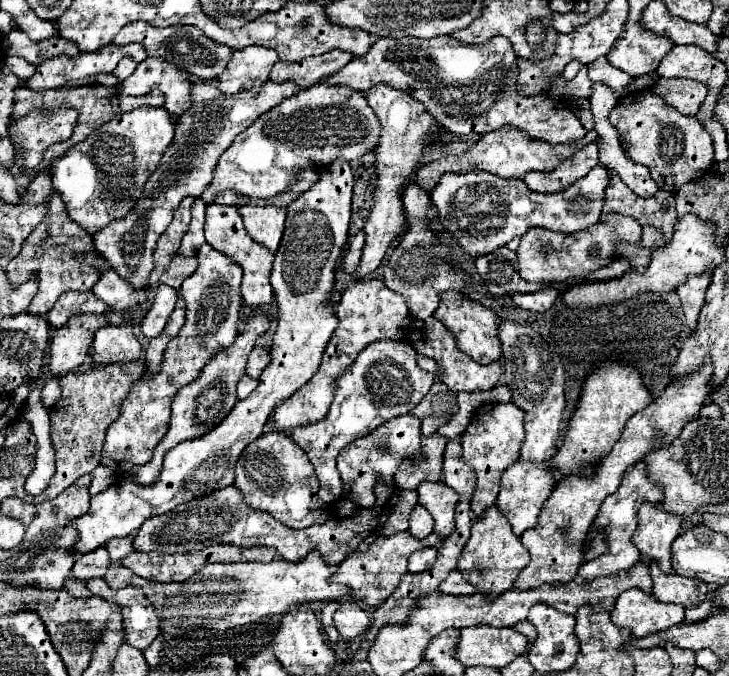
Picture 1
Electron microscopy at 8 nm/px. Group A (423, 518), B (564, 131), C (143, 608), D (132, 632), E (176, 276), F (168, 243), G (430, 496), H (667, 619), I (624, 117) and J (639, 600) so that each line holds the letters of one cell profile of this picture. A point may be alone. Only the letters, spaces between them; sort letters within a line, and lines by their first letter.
A
B
C D
E
F
G
H J
I

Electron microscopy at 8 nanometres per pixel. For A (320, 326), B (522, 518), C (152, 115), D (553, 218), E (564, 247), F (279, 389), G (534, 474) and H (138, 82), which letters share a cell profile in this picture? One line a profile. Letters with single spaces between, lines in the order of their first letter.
A F
B G
C
D
E
H

